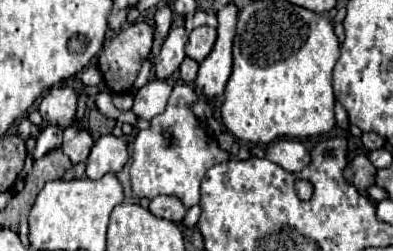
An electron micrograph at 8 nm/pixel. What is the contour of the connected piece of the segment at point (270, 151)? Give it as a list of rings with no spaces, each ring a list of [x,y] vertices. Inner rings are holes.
[[[280,138],[272,146],[268,146],[266,158],[288,172],[300,172],[306,166],[306,162],[310,162],[310,154],[304,148],[304,144],[290,138]]]

